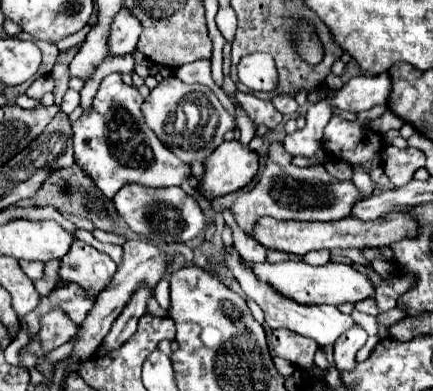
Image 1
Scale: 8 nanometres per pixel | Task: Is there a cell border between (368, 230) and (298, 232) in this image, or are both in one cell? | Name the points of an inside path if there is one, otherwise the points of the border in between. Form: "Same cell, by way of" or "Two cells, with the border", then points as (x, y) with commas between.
Same cell, by way of (329, 232)

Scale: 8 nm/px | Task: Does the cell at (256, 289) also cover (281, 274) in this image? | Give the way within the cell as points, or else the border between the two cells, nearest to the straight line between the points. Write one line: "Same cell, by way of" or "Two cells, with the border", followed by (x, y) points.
Two cells, with the border (247, 263), (255, 272), (255, 275), (258, 275), (259, 279), (270, 283), (281, 295), (286, 295), (299, 303), (337, 306)

